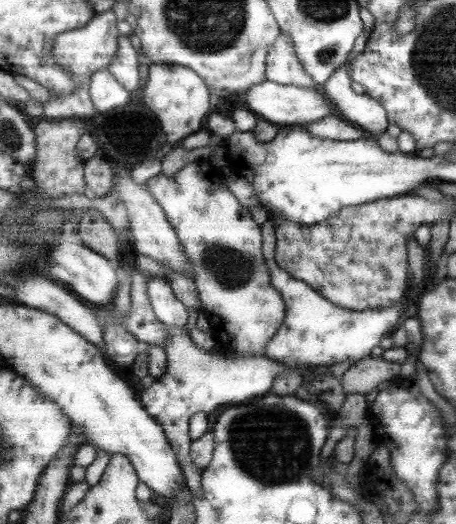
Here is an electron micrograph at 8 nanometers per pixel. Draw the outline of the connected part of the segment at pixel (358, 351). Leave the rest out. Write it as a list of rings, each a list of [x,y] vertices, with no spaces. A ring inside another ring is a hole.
[[[268,220],[263,223],[263,256],[266,258],[266,264],[270,268],[270,282],[274,288],[282,295],[286,303],[286,318],[283,327],[280,327],[274,339],[268,345],[266,355],[277,361],[282,361],[290,367],[319,367],[321,365],[331,366],[341,361],[349,359],[369,358],[371,349],[379,346],[381,339],[391,332],[400,319],[403,309],[401,304],[396,303],[393,307],[381,307],[381,310],[350,311],[337,304],[331,303],[319,295],[312,287],[309,287],[303,280],[295,279],[288,271],[283,271],[277,262],[277,235],[274,225]]]

